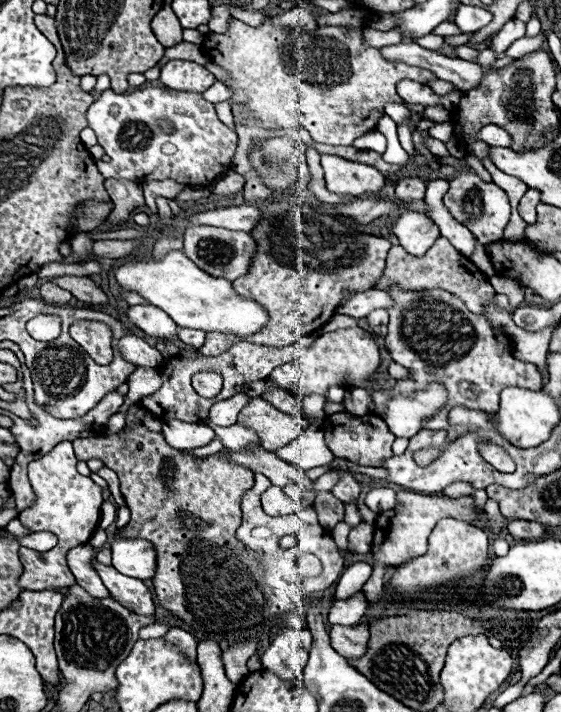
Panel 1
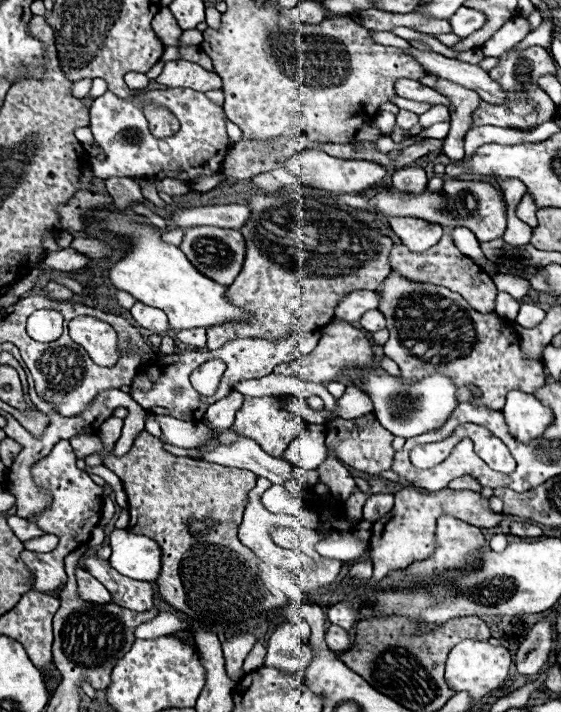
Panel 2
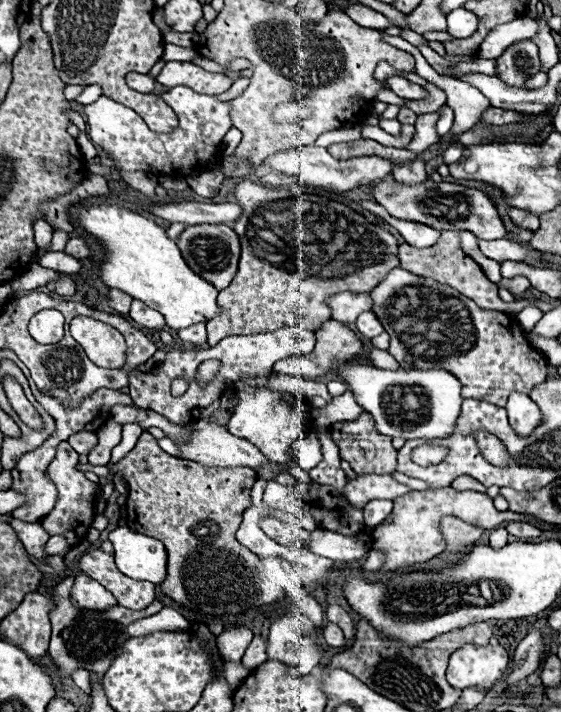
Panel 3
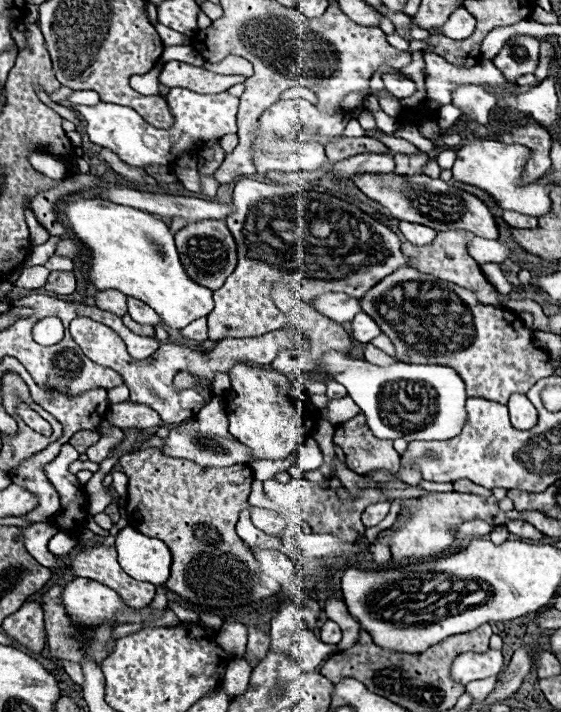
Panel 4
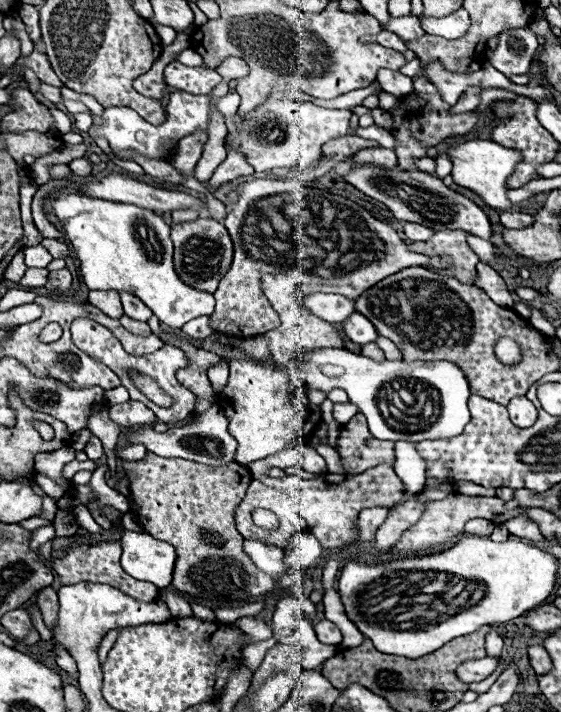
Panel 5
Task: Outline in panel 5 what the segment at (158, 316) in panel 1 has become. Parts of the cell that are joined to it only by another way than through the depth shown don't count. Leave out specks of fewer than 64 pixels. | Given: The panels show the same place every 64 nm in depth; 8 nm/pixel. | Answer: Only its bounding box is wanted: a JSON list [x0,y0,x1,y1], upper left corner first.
[118,292,152,322]

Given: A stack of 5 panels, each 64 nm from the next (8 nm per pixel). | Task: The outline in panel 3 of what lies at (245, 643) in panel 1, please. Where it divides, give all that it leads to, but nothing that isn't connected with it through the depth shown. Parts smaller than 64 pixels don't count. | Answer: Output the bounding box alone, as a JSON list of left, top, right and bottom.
[216,626,254,662]

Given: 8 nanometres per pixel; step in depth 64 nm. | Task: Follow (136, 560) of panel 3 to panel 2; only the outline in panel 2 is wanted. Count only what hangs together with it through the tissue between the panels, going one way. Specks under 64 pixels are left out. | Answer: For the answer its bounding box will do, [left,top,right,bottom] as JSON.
[110,528,162,582]

